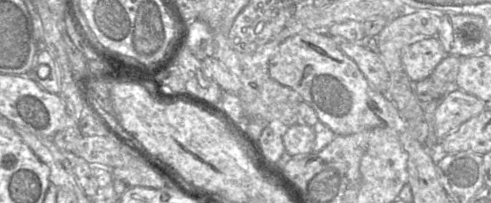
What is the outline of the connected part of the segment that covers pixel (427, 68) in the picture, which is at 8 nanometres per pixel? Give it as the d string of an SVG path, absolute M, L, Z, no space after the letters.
M437 36L420 37L404 48L402 65L407 76L417 82L428 78L446 55Z

